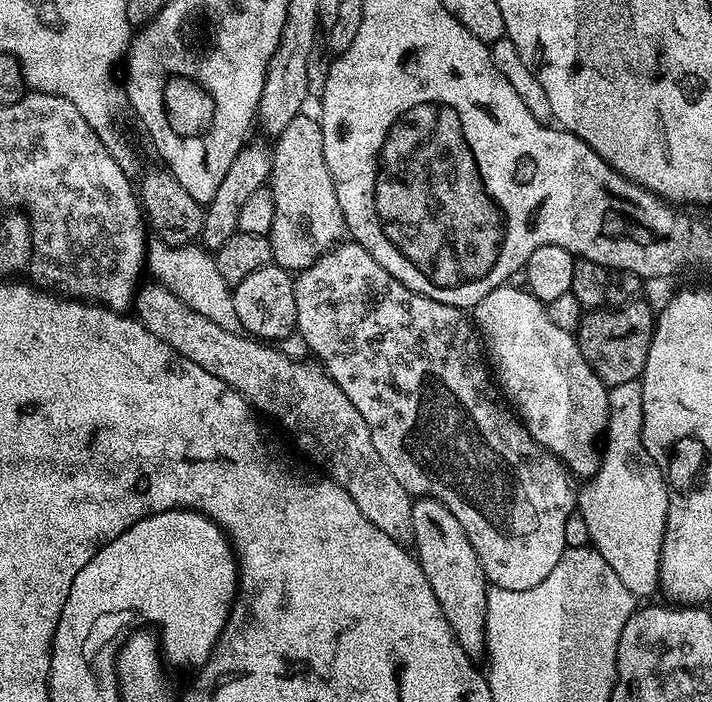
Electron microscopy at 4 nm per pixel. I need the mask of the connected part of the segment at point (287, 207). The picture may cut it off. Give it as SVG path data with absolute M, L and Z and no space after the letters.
M301 114L291 120L286 130L282 130L282 134L274 138L273 144L276 145L271 145L270 148L272 153L270 187L274 198L274 226L268 231L267 238L272 251L272 263L277 268L285 268L290 274L303 272L333 247L346 232L342 206L338 206L336 184L330 178L330 170L326 166L326 154L322 150L320 121L315 115L308 115Z

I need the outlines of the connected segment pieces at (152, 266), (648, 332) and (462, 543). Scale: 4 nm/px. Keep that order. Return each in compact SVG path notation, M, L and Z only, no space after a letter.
M153 239L148 246L146 268L149 273L153 272L155 279L164 287L170 289L178 299L186 306L190 306L210 322L222 326L222 330L240 332L238 314L234 314L234 298L232 288L218 274L218 266L213 253L199 243L183 244L182 246L170 246L166 242Z
M633 298L619 306L605 306L585 311L575 333L580 353L594 370L594 374L608 388L622 386L622 382L639 380L646 366L654 327L654 308L641 298Z
M420 498L412 506L412 534L414 537L414 555L420 561L422 574L426 574L426 582L430 582L430 590L434 590L434 598L438 598L438 606L442 606L442 614L446 614L446 622L450 622L450 630L462 646L462 650L469 658L483 657L486 649L486 598L488 597L489 583L484 577L482 562L470 546L470 538L466 538L466 530L462 530L462 522L442 506L442 502L431 498Z

